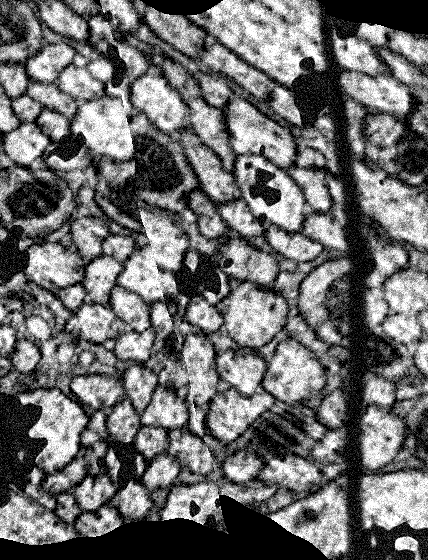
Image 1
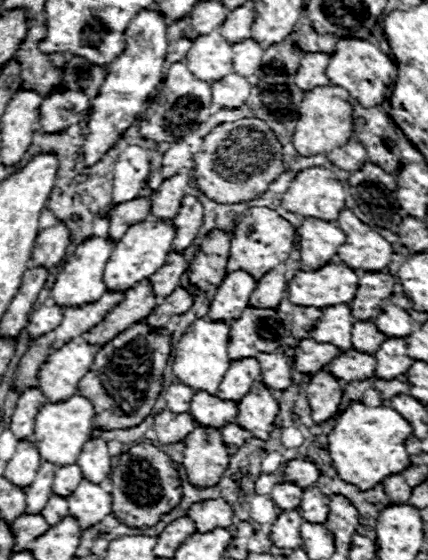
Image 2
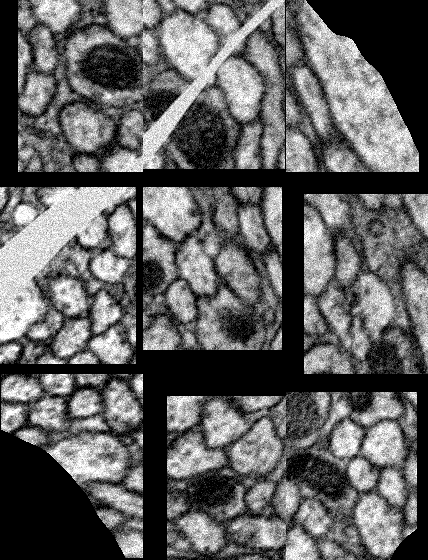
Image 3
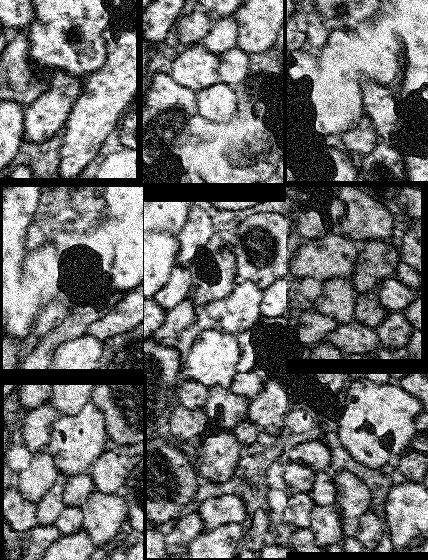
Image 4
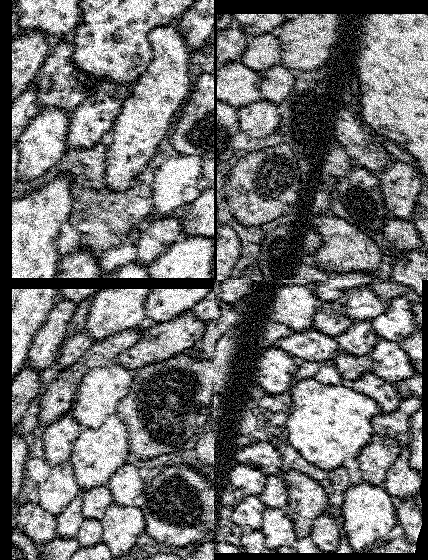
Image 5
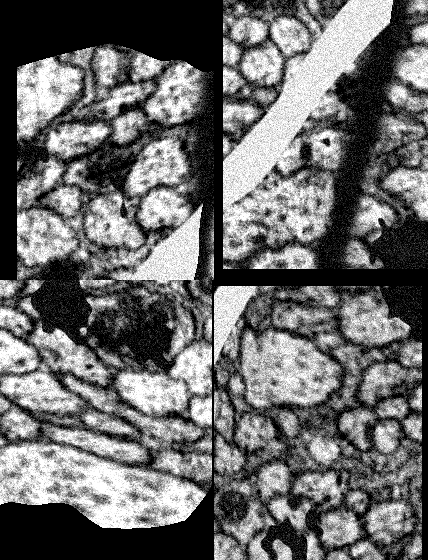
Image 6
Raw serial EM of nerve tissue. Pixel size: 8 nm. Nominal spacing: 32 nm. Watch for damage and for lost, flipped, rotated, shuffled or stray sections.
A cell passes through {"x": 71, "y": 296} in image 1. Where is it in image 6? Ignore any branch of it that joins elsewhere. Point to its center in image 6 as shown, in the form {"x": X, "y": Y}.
{"x": 359, "y": 500}

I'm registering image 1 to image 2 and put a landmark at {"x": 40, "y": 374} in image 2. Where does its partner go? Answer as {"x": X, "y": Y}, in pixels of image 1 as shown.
{"x": 157, "y": 75}

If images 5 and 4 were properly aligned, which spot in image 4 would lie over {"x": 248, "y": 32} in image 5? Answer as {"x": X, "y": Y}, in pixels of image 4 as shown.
{"x": 211, "y": 17}

